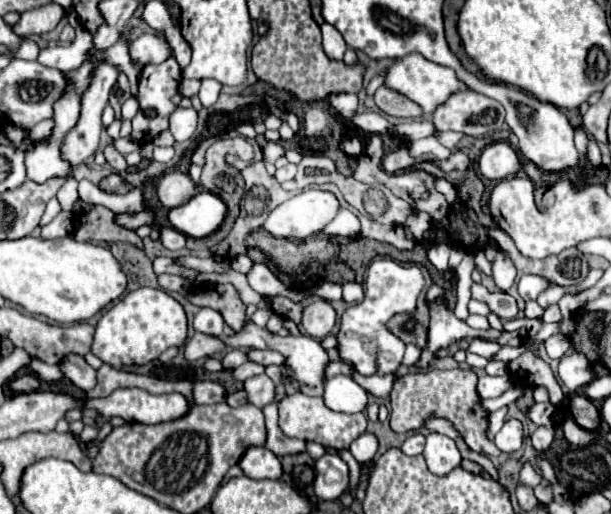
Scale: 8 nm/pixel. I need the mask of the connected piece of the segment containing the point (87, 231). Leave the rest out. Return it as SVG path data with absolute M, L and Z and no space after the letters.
M95 206L91 212L79 216L79 226L73 234L75 240L105 240L105 242L131 242L137 248L143 248L141 238L129 230L121 228L115 222L115 214L105 206Z

